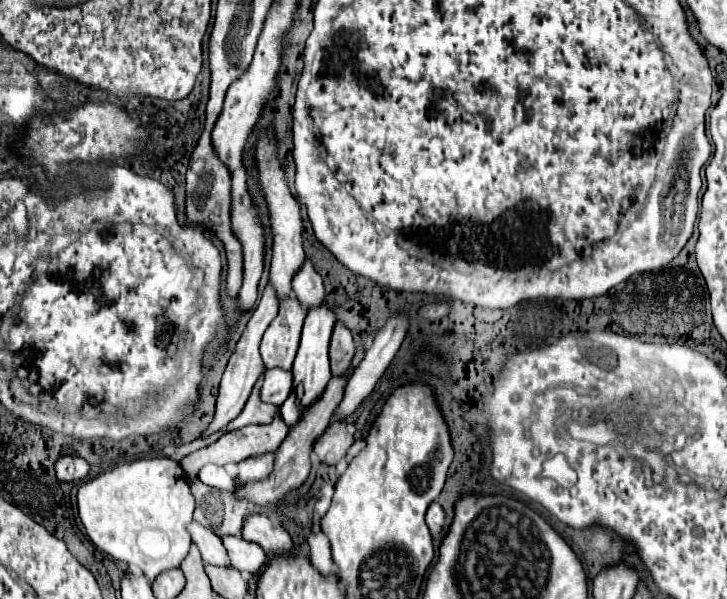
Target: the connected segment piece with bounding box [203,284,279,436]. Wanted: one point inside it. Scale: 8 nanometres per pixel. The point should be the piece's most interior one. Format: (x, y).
(245, 365)

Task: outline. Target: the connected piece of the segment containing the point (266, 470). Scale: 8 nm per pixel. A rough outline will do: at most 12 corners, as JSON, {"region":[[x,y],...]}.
{"region":[[273,454],[245,458],[239,464],[239,480],[267,478],[273,470]]}

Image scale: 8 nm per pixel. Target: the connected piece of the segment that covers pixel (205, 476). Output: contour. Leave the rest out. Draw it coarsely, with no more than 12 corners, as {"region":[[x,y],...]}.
{"region":[[207,464],[199,480],[219,490],[233,490],[233,478],[221,466]]}

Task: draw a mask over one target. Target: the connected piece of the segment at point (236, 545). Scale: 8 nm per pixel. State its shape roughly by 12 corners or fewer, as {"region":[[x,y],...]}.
{"region":[[241,536],[221,538],[245,578],[261,572],[265,552]]}

